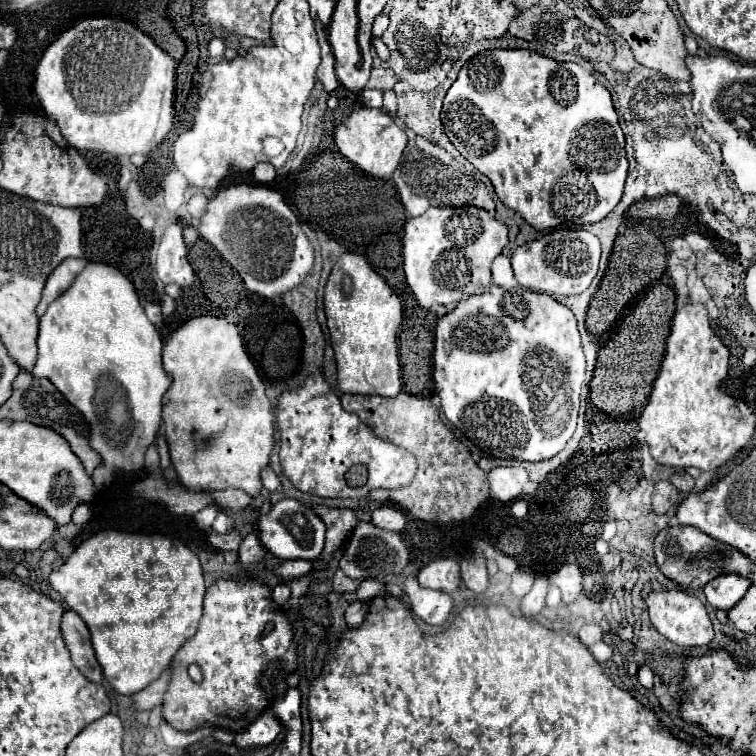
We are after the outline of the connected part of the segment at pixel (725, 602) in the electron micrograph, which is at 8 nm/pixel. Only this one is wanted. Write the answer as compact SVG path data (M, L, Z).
M722 574L704 586L704 594L712 608L730 610L734 604L740 602L750 586L752 582L748 578L742 578L738 574Z

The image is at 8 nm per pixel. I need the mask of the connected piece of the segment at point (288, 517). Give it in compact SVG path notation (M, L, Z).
M294 498L278 500L276 504L270 506L268 514L260 514L260 510L244 510L242 522L258 530L260 544L266 548L270 556L278 560L294 560L294 558L316 560L322 554L326 526L310 506L304 506Z

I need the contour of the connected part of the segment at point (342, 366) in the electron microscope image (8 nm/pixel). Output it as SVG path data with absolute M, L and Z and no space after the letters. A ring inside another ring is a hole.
M344 252L338 258L326 284L324 310L328 316L330 340L340 370L340 392L378 394L388 398L396 396L402 390L398 360L402 302L364 256Z

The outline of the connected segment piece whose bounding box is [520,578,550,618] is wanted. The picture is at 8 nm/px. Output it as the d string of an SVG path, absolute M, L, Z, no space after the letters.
M536 578L534 582L534 588L530 590L530 594L526 594L520 602L520 612L524 616L536 616L542 612L542 608L546 606L544 598L546 598L546 592L548 592L548 578Z

